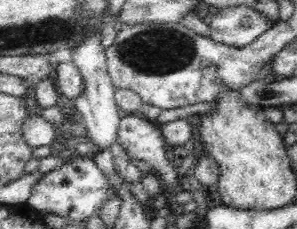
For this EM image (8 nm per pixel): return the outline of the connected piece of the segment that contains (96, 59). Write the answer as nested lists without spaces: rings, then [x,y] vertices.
[[[101,33],[90,40],[84,40],[77,48],[71,52],[71,61],[77,66],[83,78],[83,89],[74,99],[75,106],[83,116],[87,129],[87,136],[93,142],[94,152],[108,150],[112,143],[118,141],[118,126],[120,117],[114,98],[116,87],[108,74],[107,56],[105,49],[101,45]]]

